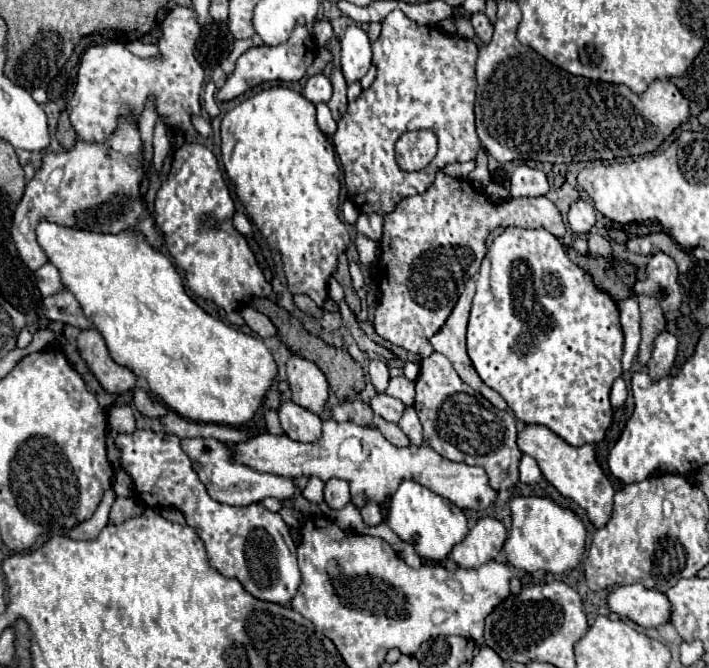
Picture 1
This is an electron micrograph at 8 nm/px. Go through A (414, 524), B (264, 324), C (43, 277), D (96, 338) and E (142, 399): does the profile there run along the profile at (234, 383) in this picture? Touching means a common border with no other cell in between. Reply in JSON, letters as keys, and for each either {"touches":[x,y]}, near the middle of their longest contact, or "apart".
{"A":"apart","B":{"touches":[256,335]},"C":{"touches":[59,273]},"D":{"touches":[112,357]},"E":{"touches":[156,397]}}

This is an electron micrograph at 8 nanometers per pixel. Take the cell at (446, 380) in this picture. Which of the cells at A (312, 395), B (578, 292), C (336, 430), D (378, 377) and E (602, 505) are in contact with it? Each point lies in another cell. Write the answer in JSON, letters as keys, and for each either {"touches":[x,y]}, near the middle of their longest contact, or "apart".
{"A":"apart","B":{"touches":[514,414]},"C":{"touches":[466,464]},"D":"apart","E":{"touches":[516,439]}}

